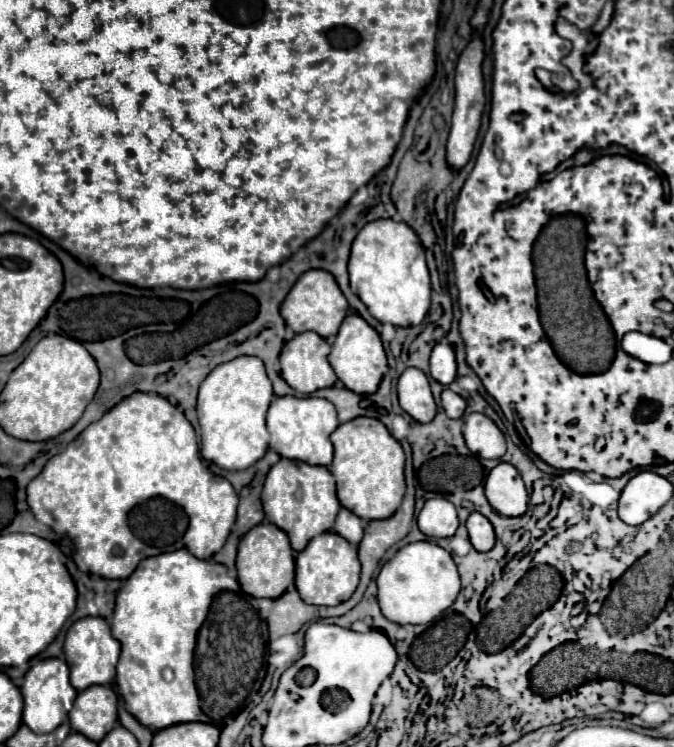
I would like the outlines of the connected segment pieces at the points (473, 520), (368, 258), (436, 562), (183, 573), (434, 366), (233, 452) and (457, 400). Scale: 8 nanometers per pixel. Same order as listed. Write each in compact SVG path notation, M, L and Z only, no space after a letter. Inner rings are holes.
M471 513L467 519L467 531L469 531L469 539L471 545L479 551L489 551L495 545L495 531L493 525L489 523L487 517L483 517L481 513Z
M377 219L359 231L349 257L349 283L369 313L381 323L411 327L419 325L429 311L431 281L425 249L417 233L403 221Z
M431 541L409 543L387 561L377 577L379 607L389 621L399 625L421 625L433 621L445 609L449 609L461 591L459 573L451 553Z
M185 549L143 559L133 571L133 575L119 589L113 611L113 623L111 623L113 637L121 643L121 657L119 657L119 665L116 668L115 683L119 688L120 696L125 699L127 711L135 715L141 725L159 731L159 729L165 729L177 723L214 723L199 707L194 655L197 631L203 625L205 615L209 613L209 603L215 593L224 590L241 592L237 579L231 579L227 575L227 569L221 563L215 563L213 559L197 559ZM165 669L173 671L171 681L163 677Z
M443 339L433 347L431 353L431 377L441 385L449 385L457 377L457 361L453 347Z
M237 357L215 367L201 383L197 396L201 457L225 471L243 471L255 465L269 447L265 413L273 397L273 385L261 359Z
M445 389L441 393L441 405L443 405L449 419L459 419L465 411L465 401L457 393L453 393L451 389Z

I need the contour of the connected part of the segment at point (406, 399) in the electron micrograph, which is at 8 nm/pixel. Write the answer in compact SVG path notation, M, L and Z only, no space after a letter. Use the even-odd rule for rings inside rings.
M409 367L403 371L403 375L399 377L399 385L397 385L397 393L399 393L399 403L401 407L419 423L429 423L435 413L437 413L437 405L433 401L431 395L431 387L429 381L425 377L423 371Z

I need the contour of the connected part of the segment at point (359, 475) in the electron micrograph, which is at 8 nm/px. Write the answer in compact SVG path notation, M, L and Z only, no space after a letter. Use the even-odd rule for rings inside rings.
M361 417L341 423L333 431L331 443L335 447L335 457L329 471L335 477L341 505L365 521L391 517L399 509L405 495L405 453L399 441L391 437L379 419Z

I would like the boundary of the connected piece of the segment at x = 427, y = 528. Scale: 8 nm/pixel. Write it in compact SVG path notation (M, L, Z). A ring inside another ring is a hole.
M445 497L429 499L417 517L417 525L419 525L421 533L425 533L427 537L437 539L437 537L455 535L455 531L459 527L455 505L451 501L447 501Z

